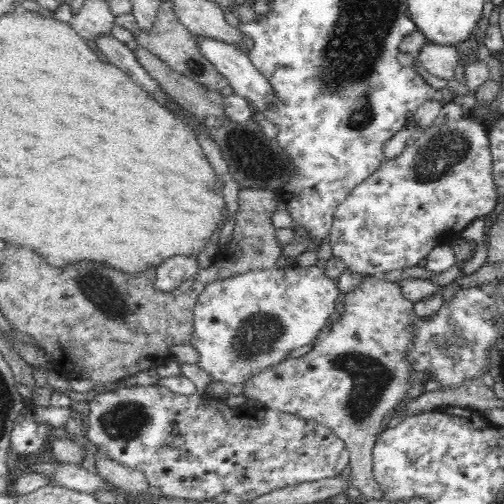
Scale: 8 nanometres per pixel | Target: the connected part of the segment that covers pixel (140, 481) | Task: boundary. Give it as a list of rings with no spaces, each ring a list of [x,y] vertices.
[[[107,457],[97,458],[95,471],[100,477],[111,482],[113,486],[119,486],[127,492],[147,492],[149,482],[146,476],[137,469],[129,468]]]

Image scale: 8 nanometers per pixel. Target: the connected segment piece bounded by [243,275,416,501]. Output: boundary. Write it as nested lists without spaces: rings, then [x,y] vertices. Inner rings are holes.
[[[374,275],[362,278],[356,288],[346,293],[343,308],[338,321],[327,327],[308,354],[252,375],[245,383],[243,395],[259,400],[268,409],[287,412],[331,428],[347,444],[352,467],[351,487],[364,494],[366,501],[380,500],[384,491],[373,475],[373,448],[377,436],[384,430],[385,421],[403,404],[405,394],[411,389],[412,372],[405,362],[405,355],[413,338],[411,323],[416,319],[416,313],[414,303],[404,298],[395,282],[384,281]]]

